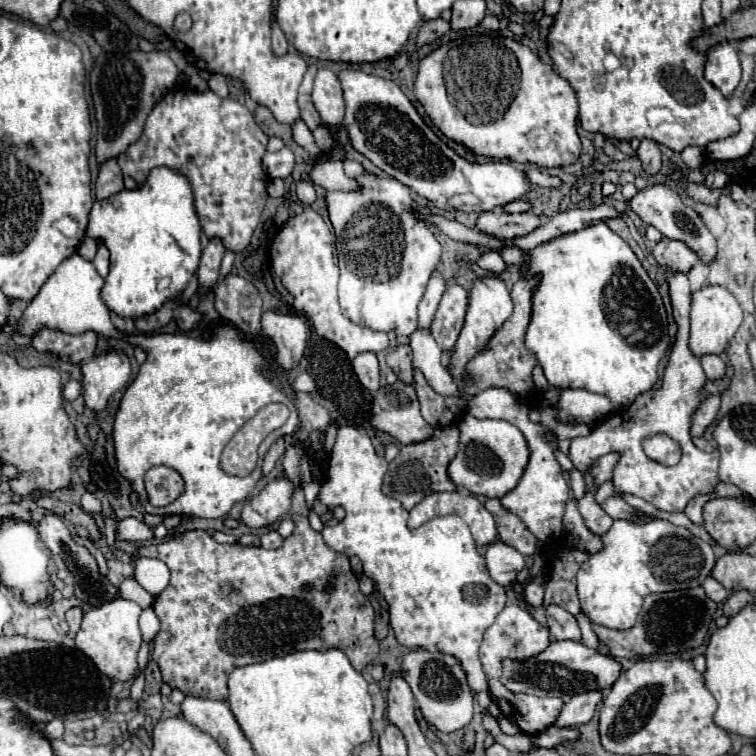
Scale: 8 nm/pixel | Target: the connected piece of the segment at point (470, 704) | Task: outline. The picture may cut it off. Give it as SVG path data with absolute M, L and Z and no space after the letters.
M424 649L410 651L402 661L402 675L410 685L414 699L420 705L420 711L428 725L436 727L442 733L452 733L466 727L474 717L474 693L466 681L466 671L458 665L456 657L448 653L430 653Z

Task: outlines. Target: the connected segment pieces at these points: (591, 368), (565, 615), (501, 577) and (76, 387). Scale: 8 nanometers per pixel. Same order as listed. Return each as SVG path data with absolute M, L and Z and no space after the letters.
M596 223L576 233L560 235L528 251L528 255L530 265L526 267L526 277L540 273L542 279L532 299L534 307L526 331L526 349L544 369L548 383L558 389L586 389L606 395L616 411L626 409L640 393L650 391L658 383L658 363L670 347L668 315L656 285L630 245L606 223Z
M548 605L546 617L548 617L548 627L550 627L550 633L554 639L580 641L580 627L572 613L568 613L566 609L562 609L558 605Z
M496 541L488 545L486 567L488 567L490 577L498 585L510 587L516 583L516 575L524 569L524 557L516 549L504 545L502 541Z
M68 379L68 383L62 387L62 393L64 393L64 399L66 399L66 401L74 401L74 399L80 397L80 393L82 393L82 385L80 385L80 381Z

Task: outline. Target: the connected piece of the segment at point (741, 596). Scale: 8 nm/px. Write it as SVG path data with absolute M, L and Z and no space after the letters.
M736 591L732 593L724 603L724 615L734 617L742 607L746 607L750 601L754 601L754 595L748 591Z

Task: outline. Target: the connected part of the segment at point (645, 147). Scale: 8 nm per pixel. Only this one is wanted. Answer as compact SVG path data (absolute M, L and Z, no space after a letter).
M642 139L640 147L638 147L638 157L642 161L642 169L648 175L656 175L662 167L662 153L658 149L658 143L654 143L652 139Z

